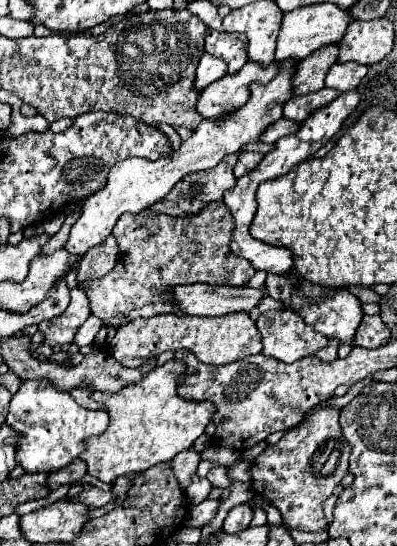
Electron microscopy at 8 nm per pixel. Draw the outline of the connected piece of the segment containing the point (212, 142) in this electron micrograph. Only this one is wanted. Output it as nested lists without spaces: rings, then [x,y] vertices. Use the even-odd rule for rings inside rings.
[[[292,59],[284,61],[282,63],[284,69],[280,69],[276,79],[270,81],[268,85],[254,83],[250,87],[252,97],[248,99],[248,103],[242,109],[236,109],[234,113],[230,113],[222,119],[204,119],[198,125],[198,129],[194,131],[194,135],[190,139],[182,141],[180,149],[176,153],[172,153],[170,157],[162,157],[158,161],[132,157],[132,159],[116,163],[116,167],[112,167],[108,173],[106,187],[84,201],[84,211],[82,211],[80,219],[72,225],[72,231],[70,231],[70,237],[64,245],[64,249],[72,255],[86,253],[88,249],[98,245],[112,233],[112,227],[122,213],[140,213],[140,211],[152,207],[156,201],[162,201],[164,195],[172,189],[172,185],[176,185],[184,175],[192,173],[192,171],[212,169],[226,155],[238,153],[240,147],[244,147],[248,143],[256,143],[260,133],[268,125],[272,125],[274,121],[278,121],[282,117],[282,105],[292,97],[290,79],[294,73],[294,63],[296,61],[292,61]]]

